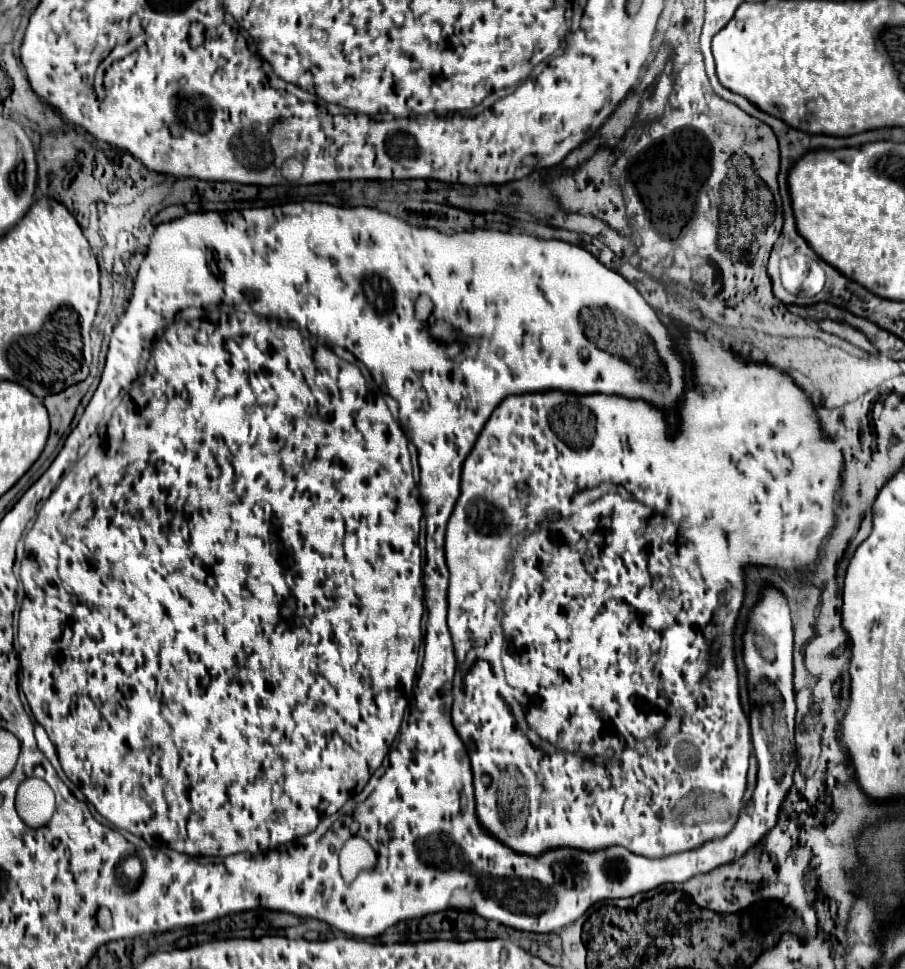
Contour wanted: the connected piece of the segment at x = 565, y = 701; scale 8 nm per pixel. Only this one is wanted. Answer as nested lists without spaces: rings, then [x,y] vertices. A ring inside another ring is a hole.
[[[689,329],[689,331],[687,331],[687,337],[685,337],[685,339],[677,339],[677,347],[679,347],[679,351],[681,351],[681,353],[683,353],[683,355],[685,355],[685,353],[687,353],[687,355],[685,355],[685,357],[687,357],[687,359],[689,359],[689,361],[691,361],[691,363],[693,363],[693,367],[695,367],[695,369],[693,369],[693,383],[691,383],[691,385],[687,385],[687,393],[685,393],[685,403],[683,403],[683,407],[681,407],[681,425],[679,425],[679,429],[677,429],[677,433],[675,433],[675,435],[673,435],[673,437],[669,437],[669,435],[667,435],[667,423],[665,423],[665,417],[663,417],[663,415],[661,415],[661,413],[659,413],[659,411],[657,411],[657,409],[655,409],[655,407],[651,407],[651,405],[649,405],[649,403],[645,403],[645,401],[631,401],[631,399],[623,399],[623,397],[615,397],[615,395],[581,395],[581,397],[575,397],[575,395],[567,395],[567,393],[561,393],[561,391],[547,391],[547,393],[535,393],[535,395],[531,395],[531,393],[527,393],[527,395],[511,395],[511,397],[507,397],[507,399],[503,399],[503,403],[501,403],[501,405],[499,405],[499,407],[497,407],[497,409],[495,409],[495,411],[493,411],[493,413],[491,413],[491,419],[489,419],[489,421],[487,421],[487,423],[485,423],[485,427],[483,427],[483,431],[481,431],[481,435],[479,435],[479,439],[477,439],[477,443],[475,443],[475,447],[473,447],[473,449],[471,449],[471,453],[469,453],[469,457],[467,457],[467,459],[465,459],[465,463],[463,463],[463,473],[461,473],[461,497],[459,497],[459,501],[457,501],[457,505],[455,505],[455,511],[453,511],[453,515],[451,515],[451,519],[449,519],[449,521],[448,521],[448,524],[447,524],[447,529],[446,529],[446,534],[445,534],[445,558],[446,558],[446,564],[447,564],[447,567],[448,567],[448,570],[449,570],[449,573],[451,573],[451,577],[449,577],[449,586],[448,586],[448,592],[447,592],[447,600],[448,600],[448,614],[447,614],[447,624],[448,624],[448,628],[449,628],[449,631],[451,631],[451,637],[453,637],[453,645],[455,645],[455,657],[457,657],[457,671],[455,671],[455,681],[453,681],[453,697],[455,697],[455,701],[453,701],[453,727],[455,727],[455,731],[457,731],[457,733],[459,733],[459,737],[461,737],[461,739],[463,739],[463,743],[465,743],[465,747],[467,747],[467,753],[469,753],[469,759],[471,759],[471,769],[473,769],[473,785],[475,785],[475,799],[477,799],[477,817],[479,817],[479,821],[481,821],[481,825],[483,825],[483,827],[485,827],[485,829],[487,829],[487,831],[489,831],[489,833],[493,833],[493,835],[495,835],[495,837],[497,837],[497,839],[501,839],[501,841],[503,841],[503,843],[507,843],[507,847],[511,847],[511,849],[513,849],[513,851],[517,851],[517,853],[527,853],[527,855],[541,855],[541,851],[547,851],[547,849],[553,849],[553,847],[573,847],[573,849],[585,849],[585,851],[597,851],[597,849],[603,849],[603,847],[611,847],[611,845],[621,845],[621,847],[625,847],[625,849],[631,849],[631,853],[639,853],[639,855],[645,855],[645,857],[667,857],[667,855],[673,855],[673,853],[681,853],[681,851],[687,851],[687,849],[695,849],[695,847],[699,847],[699,845],[703,845],[703,843],[705,843],[705,841],[711,841],[711,839],[715,839],[715,837],[723,837],[723,835],[727,835],[727,833],[729,833],[729,831],[731,831],[731,829],[733,829],[733,825],[735,825],[735,821],[737,821],[737,815],[739,815],[739,809],[741,809],[741,805],[743,805],[743,803],[741,803],[741,801],[743,801],[743,793],[745,793],[745,783],[747,783],[747,767],[749,767],[749,755],[751,755],[751,737],[749,737],[749,719],[747,719],[747,715],[745,715],[745,711],[743,711],[743,707],[741,707],[741,703],[739,703],[739,685],[737,685],[737,669],[735,669],[735,659],[733,659],[733,631],[734,631],[734,627],[735,627],[735,625],[736,625],[736,621],[737,621],[737,618],[738,618],[738,616],[739,616],[739,613],[740,613],[740,610],[741,610],[741,608],[742,608],[742,605],[743,605],[743,591],[745,591],[745,588],[746,588],[746,584],[745,584],[745,578],[744,578],[744,569],[745,569],[745,565],[751,565],[751,563],[753,563],[753,565],[767,565],[767,567],[775,567],[775,569],[781,569],[781,571],[797,571],[797,569],[803,569],[803,567],[805,567],[805,565],[813,565],[813,563],[815,563],[815,561],[817,561],[817,559],[819,559],[819,547],[821,547],[821,543],[823,543],[823,541],[825,541],[825,539],[827,539],[827,535],[829,535],[829,531],[831,531],[831,529],[833,529],[833,525],[835,525],[835,511],[833,511],[833,509],[835,509],[835,497],[837,497],[837,491],[839,491],[839,485],[841,485],[841,461],[843,461],[843,457],[841,457],[841,449],[839,449],[839,445],[837,445],[837,441],[833,441],[833,439],[823,439],[823,435],[821,435],[821,429],[819,429],[819,419],[817,419],[817,415],[815,415],[815,409],[813,409],[813,405],[811,405],[811,401],[809,401],[809,397],[807,397],[807,395],[805,395],[805,393],[803,393],[803,391],[801,391],[801,389],[799,389],[799,387],[797,387],[797,385],[795,385],[795,383],[793,383],[793,381],[791,381],[791,379],[789,379],[789,377],[787,377],[787,375],[785,375],[785,373],[783,373],[783,371],[781,371],[781,369],[777,369],[777,367],[771,367],[771,365],[761,365],[761,363],[749,363],[749,361],[743,361],[743,359],[741,359],[741,357],[737,357],[737,355],[735,355],[735,353],[733,353],[733,351],[731,351],[731,349],[729,349],[729,347],[725,347],[725,345],[721,345],[721,343],[719,343],[719,341],[709,341],[709,339],[705,339],[705,335],[701,335],[701,333],[697,333],[697,331],[695,331],[695,329]],[[585,491],[593,491],[593,495],[595,495],[595,497],[599,497],[599,499],[597,499],[597,503],[593,503],[593,501],[591,501],[591,503],[585,503],[585,505],[575,505],[575,501],[573,501],[573,499],[575,499],[575,497],[577,497],[577,495],[581,495],[581,493],[585,493]],[[719,605],[723,605],[723,607],[725,607],[725,611],[727,611],[727,619],[725,619],[725,623],[723,623],[723,629],[721,629],[721,633],[719,633],[719,635],[717,635],[717,639],[715,639],[715,641],[717,641],[717,643],[719,643],[719,647],[717,647],[717,651],[713,651],[713,649],[715,649],[715,645],[713,645],[713,639],[711,639],[711,641],[709,641],[709,639],[705,639],[705,635],[703,635],[703,629],[705,629],[705,625],[709,625],[709,623],[711,623],[711,617],[713,617],[713,611],[715,611],[715,609],[717,609],[717,607],[719,607]],[[479,647],[483,647],[483,648],[484,648],[484,653],[477,653],[477,651],[475,651],[475,649],[479,649]],[[687,683],[689,683],[689,689],[687,689],[687,691],[691,691],[691,695],[695,695],[695,701],[697,701],[697,709],[695,709],[695,711],[689,711],[689,721],[687,721],[687,715],[685,715],[685,717],[683,717],[683,721],[681,721],[681,731],[679,731],[679,733],[677,733],[677,737],[673,737],[673,741],[645,741],[645,739],[647,739],[647,737],[653,737],[653,735],[657,735],[657,731],[659,731],[659,729],[661,729],[661,727],[663,727],[663,721],[665,721],[665,711],[667,711],[667,709],[665,709],[665,707],[667,707],[667,705],[669,705],[669,697],[671,697],[671,695],[673,695],[673,691],[677,691],[677,689],[679,689],[679,687],[687,687]],[[535,735],[539,735],[539,737],[541,737],[541,739],[545,739],[545,741],[547,741],[547,743],[551,743],[551,745],[555,745],[555,747],[557,747],[557,749],[563,749],[563,751],[569,751],[569,753],[575,753],[575,751],[577,751],[577,753],[583,753],[583,755],[585,755],[585,757],[587,757],[587,759],[549,759],[549,755],[547,755],[547,753],[545,753],[545,751],[543,751],[543,749],[539,749],[539,747],[535,747],[535,745],[533,745],[533,743],[531,743],[531,739],[537,739],[537,737],[535,737]],[[629,747],[633,747],[633,749],[631,749],[631,757],[625,757],[625,755],[623,755],[623,753],[625,753],[625,749],[629,749]],[[613,749],[615,749],[615,753],[614,753],[614,754],[613,754],[613,757],[617,757],[617,751],[621,751],[621,757],[619,757],[619,759],[601,759],[601,757],[603,757],[603,755],[611,755],[611,753],[613,753]],[[517,769],[519,769],[519,773],[521,773],[521,779],[519,779],[519,781],[513,781],[513,779],[511,779],[511,777],[517,777]]]

